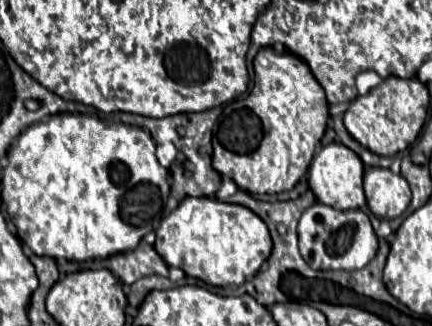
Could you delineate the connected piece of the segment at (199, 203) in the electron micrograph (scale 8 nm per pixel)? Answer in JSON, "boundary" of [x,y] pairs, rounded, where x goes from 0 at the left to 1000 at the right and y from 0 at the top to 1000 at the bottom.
{"boundary":[[[428,607],[387,669],[377,669],[359,718],[363,718],[359,767],[373,779],[387,816],[419,822],[433,847],[461,853],[484,877],[563,871],[576,847],[586,847],[600,828],[600,816],[627,779],[627,724],[613,681],[567,632],[525,626],[502,607]]]}

